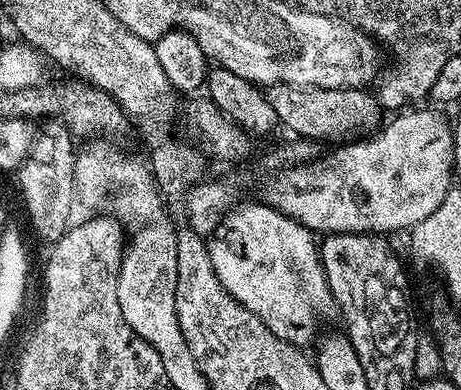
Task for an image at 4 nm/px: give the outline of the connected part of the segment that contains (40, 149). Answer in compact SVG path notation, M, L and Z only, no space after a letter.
M46 120L41 126L34 139L34 148L29 158L18 167L16 177L22 185L22 198L26 201L26 214L30 217L31 228L47 244L53 244L60 241L72 225L70 213L74 210L76 189L74 180L76 139L63 122Z

